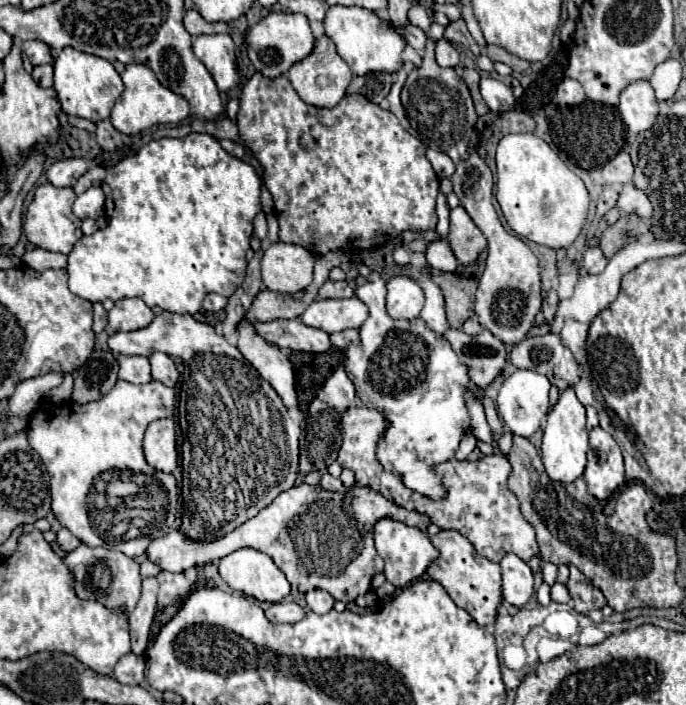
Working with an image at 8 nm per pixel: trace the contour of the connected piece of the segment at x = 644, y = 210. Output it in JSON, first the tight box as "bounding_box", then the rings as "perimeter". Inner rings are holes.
{"bounding_box":[617,183,653,219],"perimeter":[[[633,183],[625,185],[623,191],[619,193],[617,199],[617,207],[625,213],[625,215],[637,215],[641,219],[649,219],[653,213],[653,207],[649,205],[649,199],[645,197],[645,193],[641,193],[639,189],[635,189]]]}

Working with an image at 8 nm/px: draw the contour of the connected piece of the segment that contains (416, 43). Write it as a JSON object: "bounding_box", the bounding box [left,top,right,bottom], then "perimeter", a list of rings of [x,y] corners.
{"bounding_box":[397,25,427,55],"perimeter":[[[409,25],[409,29],[397,29],[397,31],[403,35],[403,39],[405,39],[419,55],[425,53],[427,35],[425,35],[423,29],[419,29],[419,27],[415,27],[415,25]]]}

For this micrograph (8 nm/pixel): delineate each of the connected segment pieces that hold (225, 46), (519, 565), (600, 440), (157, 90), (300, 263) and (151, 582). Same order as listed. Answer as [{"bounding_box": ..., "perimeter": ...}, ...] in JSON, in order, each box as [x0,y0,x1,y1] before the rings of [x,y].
[{"bounding_box":[193,35,239,93],"perimeter":[[[199,35],[193,39],[195,57],[207,67],[217,89],[227,93],[239,81],[235,43],[229,35]]]},{"bounding_box":[499,553,533,607],"perimeter":[[[507,553],[499,563],[503,571],[503,599],[515,607],[523,607],[533,595],[533,573],[525,561]]]},{"bounding_box":[583,427,625,501],"perimeter":[[[595,427],[589,433],[589,453],[583,479],[587,491],[599,501],[609,499],[613,491],[625,483],[621,449],[601,427]]]},{"bounding_box":[111,63,189,135],"perimeter":[[[131,63],[125,67],[125,71],[121,73],[121,79],[125,83],[125,91],[119,97],[119,101],[113,107],[111,113],[111,123],[117,131],[125,133],[125,135],[137,135],[143,129],[151,127],[151,125],[161,125],[161,123],[179,123],[183,119],[189,117],[189,103],[185,97],[173,93],[171,89],[163,87],[159,83],[159,79],[155,77],[155,73],[147,67],[147,65],[139,65],[139,63]]]},{"bounding_box":[261,241,315,293],"perimeter":[[[283,241],[271,243],[261,259],[263,283],[271,291],[297,293],[313,281],[313,265],[315,255],[305,247]]]},{"bounding_box":[129,577,157,655],"perimeter":[[[147,577],[143,579],[141,599],[133,613],[129,615],[129,633],[131,633],[131,651],[135,655],[141,655],[149,641],[149,629],[157,611],[157,579]]]}]

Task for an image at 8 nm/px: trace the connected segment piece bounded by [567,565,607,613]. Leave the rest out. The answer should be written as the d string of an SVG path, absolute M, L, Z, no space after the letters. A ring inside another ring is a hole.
M571 565L569 569L571 569L571 577L567 581L567 589L569 589L571 597L575 599L575 609L579 613L589 613L593 609L601 609L607 603L603 593L593 583L589 583L589 579L575 565Z

